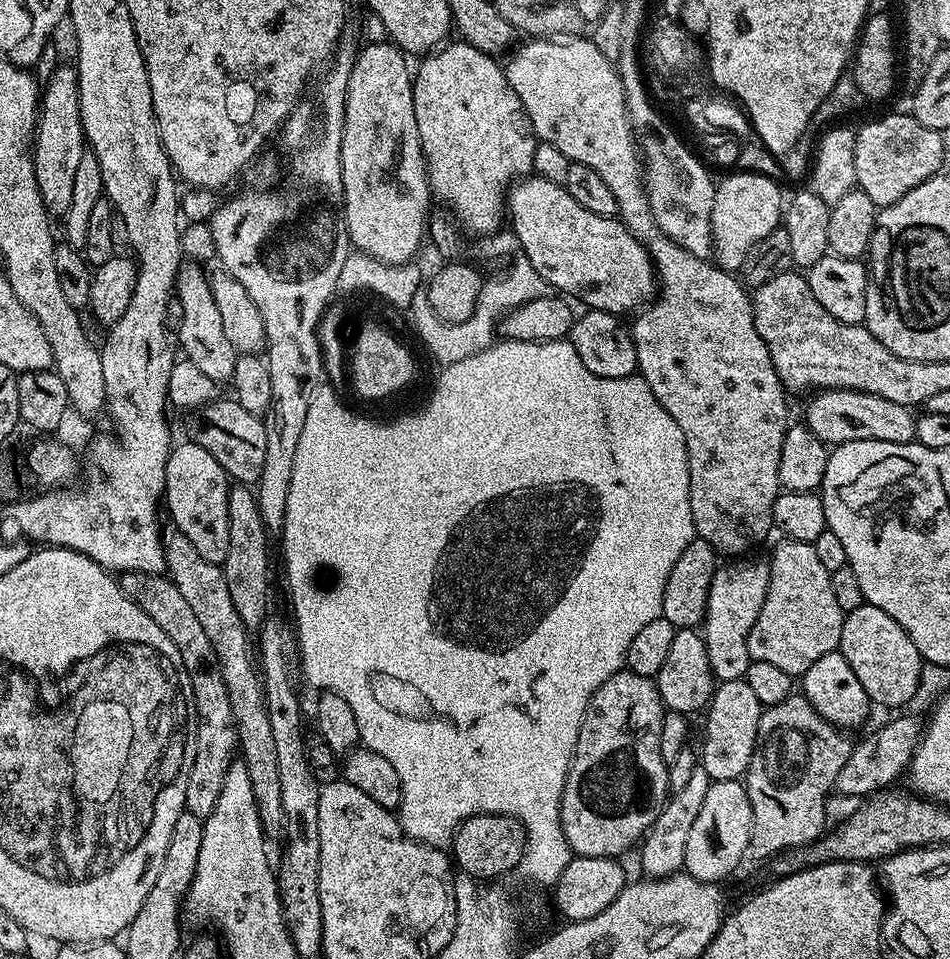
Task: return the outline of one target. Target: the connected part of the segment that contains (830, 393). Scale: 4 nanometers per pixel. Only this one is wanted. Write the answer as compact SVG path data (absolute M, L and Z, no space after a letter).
M825 388L804 408L803 423L817 438L829 446L845 444L851 440L877 440L910 444L916 438L916 416L906 404L878 398L878 394L855 392L845 388Z

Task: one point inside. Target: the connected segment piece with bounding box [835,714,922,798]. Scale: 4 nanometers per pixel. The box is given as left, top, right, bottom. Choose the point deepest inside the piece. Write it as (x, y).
(873, 764)

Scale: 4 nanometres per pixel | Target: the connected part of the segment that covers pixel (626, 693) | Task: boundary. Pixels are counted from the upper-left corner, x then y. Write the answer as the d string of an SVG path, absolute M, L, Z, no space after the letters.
M627 670L615 672L610 679L602 682L598 690L588 699L588 709L582 718L582 726L578 734L576 743L576 755L572 757L568 767L568 777L566 786L562 794L560 803L560 825L566 834L566 842L572 847L573 853L578 856L610 856L613 858L623 857L623 852L628 852L637 847L644 839L644 833L652 827L652 823L658 818L658 814L663 810L664 803L668 801L670 789L668 786L668 764L662 758L660 749L660 735L662 734L662 722L666 709L660 701L660 695L656 689L656 681L653 677L634 674Z

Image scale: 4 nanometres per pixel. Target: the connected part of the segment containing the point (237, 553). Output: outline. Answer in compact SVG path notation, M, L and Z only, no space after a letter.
M236 484L229 487L228 521L230 522L230 550L226 553L222 565L226 587L230 589L230 598L234 602L234 608L238 610L238 618L242 618L242 622L249 630L259 630L270 615L270 609L268 609L268 595L272 592L271 586L268 585L268 539L270 539L270 533L262 522L256 493L249 485Z

